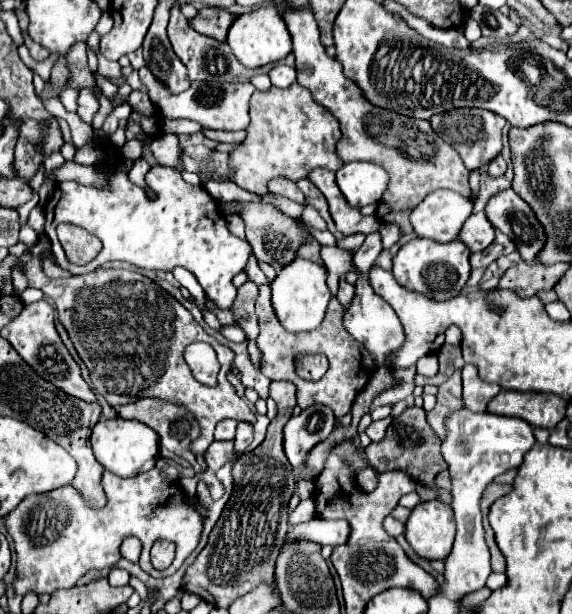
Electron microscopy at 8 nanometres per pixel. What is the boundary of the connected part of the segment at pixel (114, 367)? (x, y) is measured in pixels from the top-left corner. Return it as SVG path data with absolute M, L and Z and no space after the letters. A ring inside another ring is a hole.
M35 256L27 266L27 278L31 288L39 288L55 302L59 320L67 328L81 360L89 368L93 388L113 408L141 398L159 398L189 408L201 424L201 436L191 444L195 454L203 454L213 442L213 428L219 420L235 418L255 422L255 414L247 402L235 394L235 388L227 380L235 352L209 336L195 322L189 310L153 280L139 272L101 268L75 278L47 278ZM199 340L209 342L219 356L221 370L219 384L215 388L199 384L189 366L183 362L185 346Z

